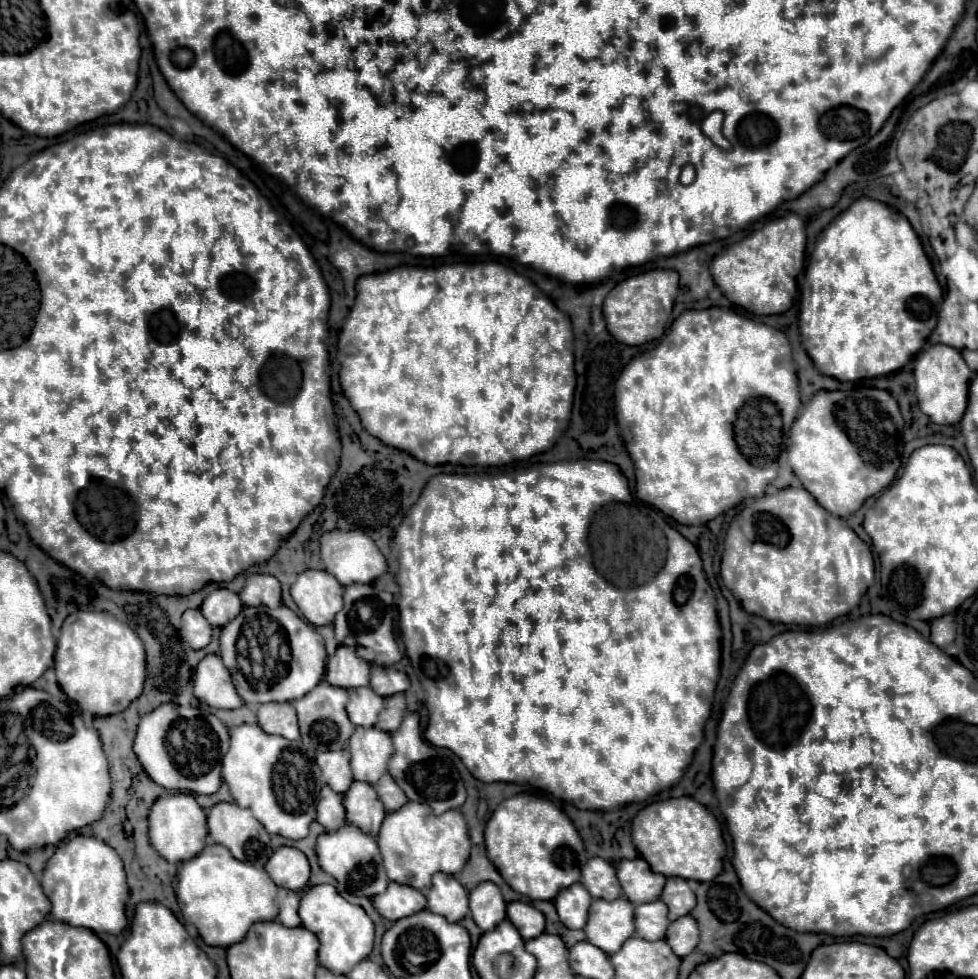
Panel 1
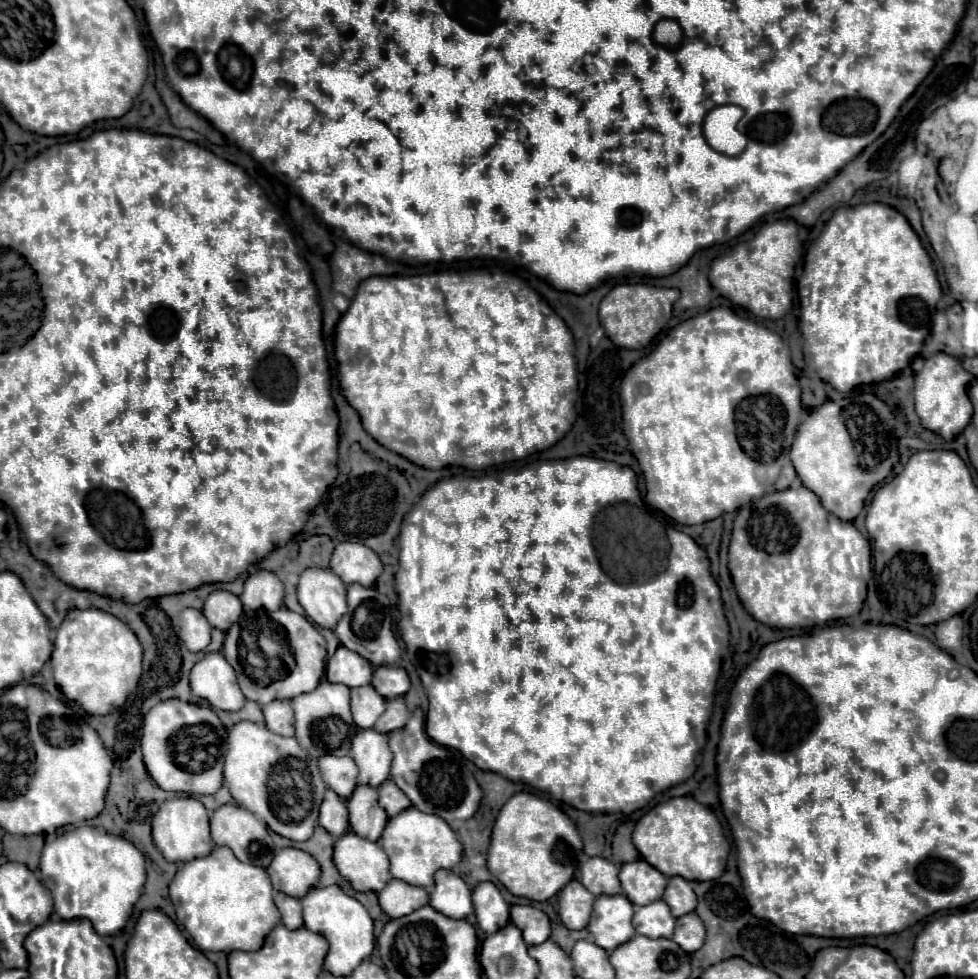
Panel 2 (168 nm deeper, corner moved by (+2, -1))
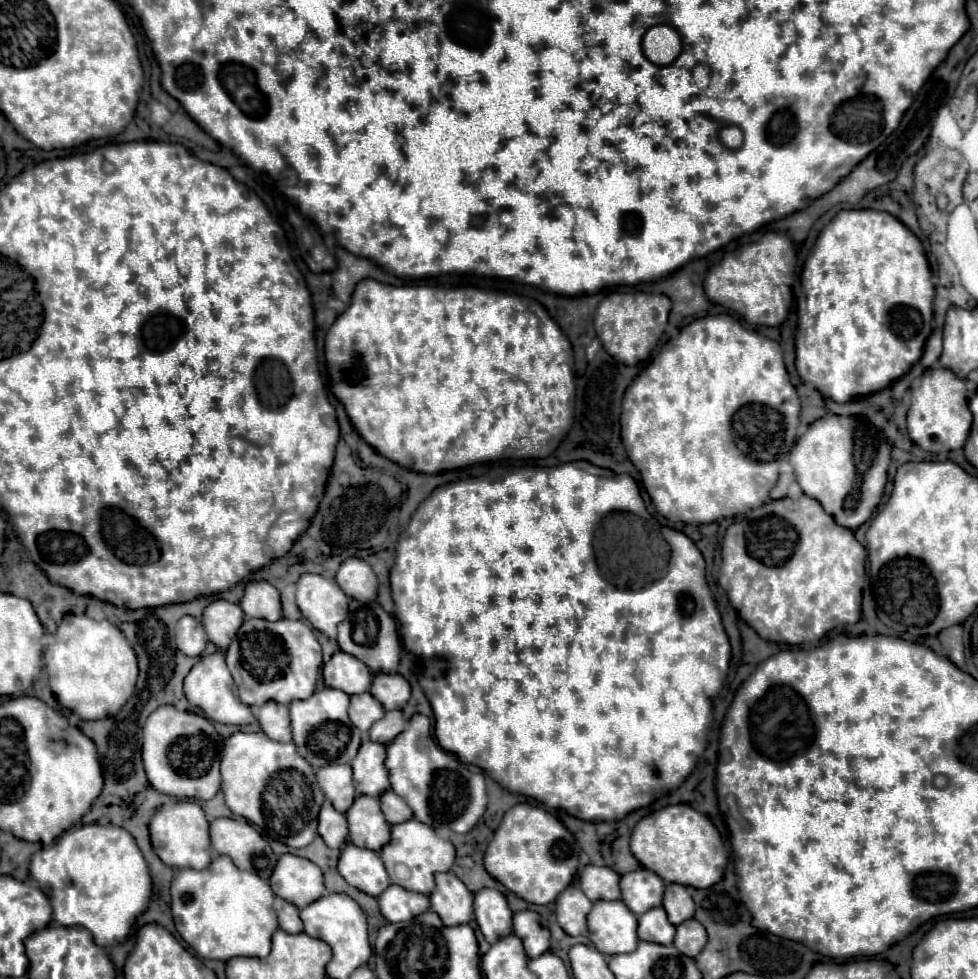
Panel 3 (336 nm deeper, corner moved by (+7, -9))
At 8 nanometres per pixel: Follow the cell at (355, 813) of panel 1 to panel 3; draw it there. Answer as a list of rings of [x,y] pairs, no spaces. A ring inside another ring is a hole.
[[[357,796],[345,816],[349,822],[349,838],[355,846],[381,850],[391,842],[391,826],[379,808],[379,798]]]

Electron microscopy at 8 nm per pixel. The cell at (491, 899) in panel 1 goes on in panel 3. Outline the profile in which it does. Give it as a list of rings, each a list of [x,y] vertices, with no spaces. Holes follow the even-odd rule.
[[[483,888],[475,894],[475,918],[489,944],[495,944],[513,932],[513,912],[505,894],[501,894],[497,888]]]

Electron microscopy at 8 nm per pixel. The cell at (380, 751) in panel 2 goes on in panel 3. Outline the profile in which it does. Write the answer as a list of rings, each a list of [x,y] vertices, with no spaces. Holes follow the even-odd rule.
[[[365,740],[359,748],[359,754],[351,762],[353,780],[357,794],[381,796],[391,788],[389,770],[385,768],[385,746]]]

